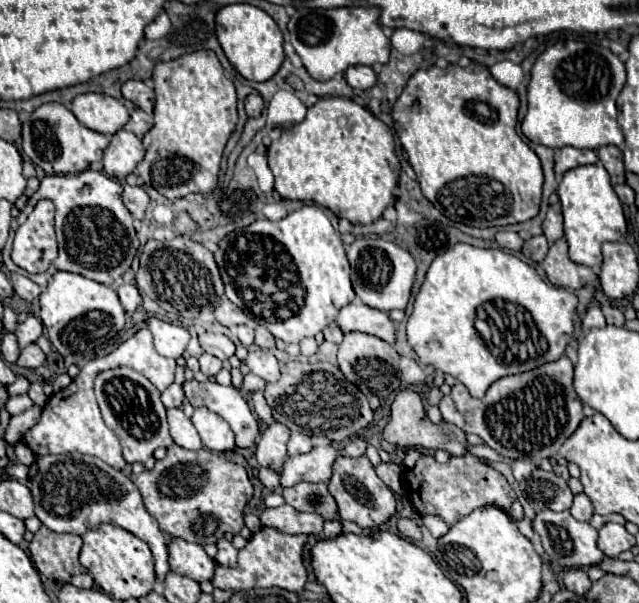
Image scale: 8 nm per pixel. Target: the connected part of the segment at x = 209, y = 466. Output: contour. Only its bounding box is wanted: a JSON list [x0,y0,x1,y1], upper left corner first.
[130,444,254,544]

